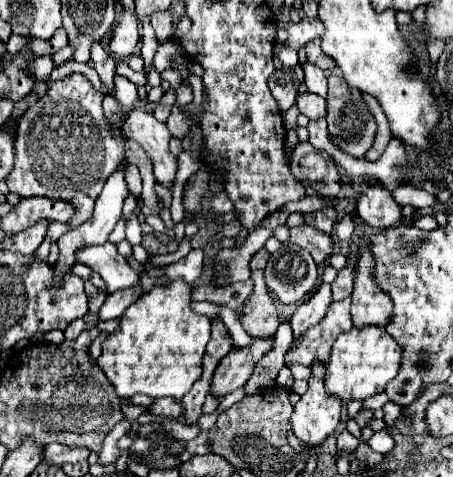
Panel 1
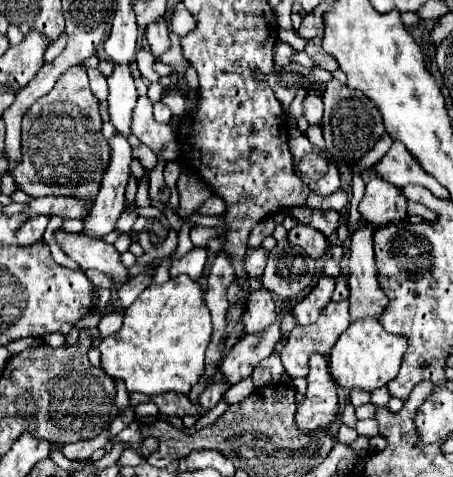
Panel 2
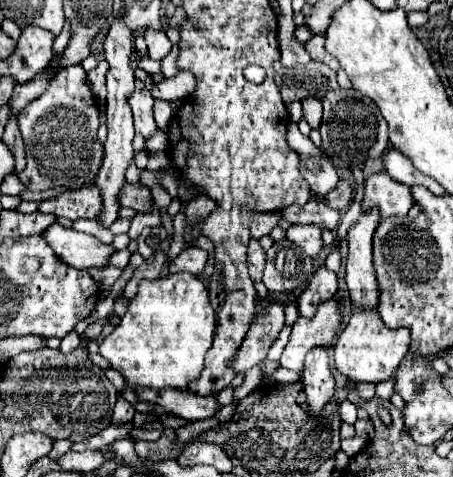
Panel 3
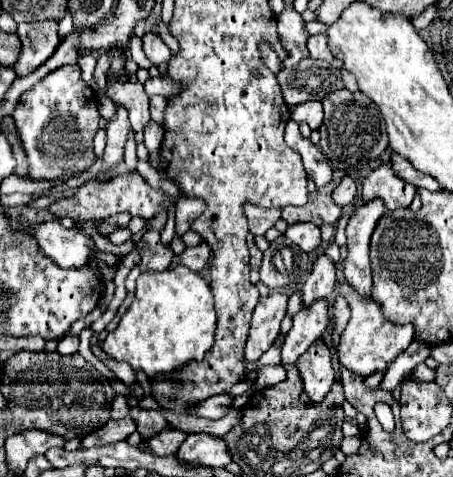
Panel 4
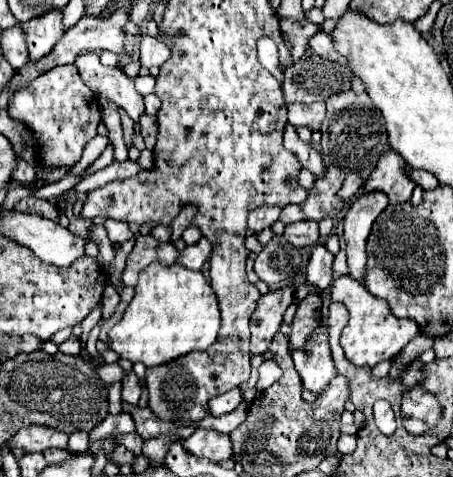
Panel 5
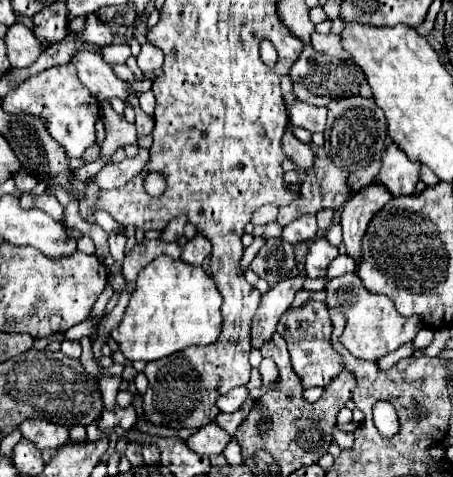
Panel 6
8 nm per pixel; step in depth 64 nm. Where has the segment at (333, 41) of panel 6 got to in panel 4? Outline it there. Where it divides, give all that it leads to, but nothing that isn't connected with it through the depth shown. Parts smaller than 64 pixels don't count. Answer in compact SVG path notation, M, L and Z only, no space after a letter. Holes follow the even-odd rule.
M316 34L316 36L310 36L308 38L308 50L310 50L310 56L312 58L320 58L320 60L326 60L330 66L334 68L342 68L342 62L338 58L332 56L332 52L328 50L328 44L326 44L326 34Z

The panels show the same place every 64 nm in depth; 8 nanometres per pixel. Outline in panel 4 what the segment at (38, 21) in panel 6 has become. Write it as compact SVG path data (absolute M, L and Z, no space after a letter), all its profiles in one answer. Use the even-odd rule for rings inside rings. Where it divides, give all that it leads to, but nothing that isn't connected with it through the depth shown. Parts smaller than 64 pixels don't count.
M32 22L18 24L18 38L22 42L20 60L12 66L16 76L34 72L52 52L58 48L58 24L56 22Z

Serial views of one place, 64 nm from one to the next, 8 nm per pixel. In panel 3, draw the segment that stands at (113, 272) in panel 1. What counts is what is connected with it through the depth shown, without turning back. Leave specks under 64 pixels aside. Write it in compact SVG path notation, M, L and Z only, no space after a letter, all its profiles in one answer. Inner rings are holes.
M60 224L48 226L42 234L50 248L74 268L106 268L110 264L110 256L116 252L110 244L102 244L92 234L82 234L76 230L68 230Z

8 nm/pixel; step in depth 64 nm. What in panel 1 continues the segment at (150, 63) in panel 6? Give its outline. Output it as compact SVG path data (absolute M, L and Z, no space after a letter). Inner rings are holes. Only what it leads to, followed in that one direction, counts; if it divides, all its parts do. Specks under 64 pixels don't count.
M168 10L164 12L154 12L152 16L152 26L156 30L156 36L158 36L158 42L162 44L164 40L168 40L174 32L174 20L172 20L172 14Z

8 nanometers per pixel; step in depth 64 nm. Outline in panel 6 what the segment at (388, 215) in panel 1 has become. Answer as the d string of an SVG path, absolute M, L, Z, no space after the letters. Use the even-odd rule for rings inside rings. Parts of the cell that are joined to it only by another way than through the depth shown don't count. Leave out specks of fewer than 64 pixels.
M390 144L382 156L380 174L374 178L374 184L382 184L392 196L410 196L418 184L420 164L408 160L408 156L396 146Z

